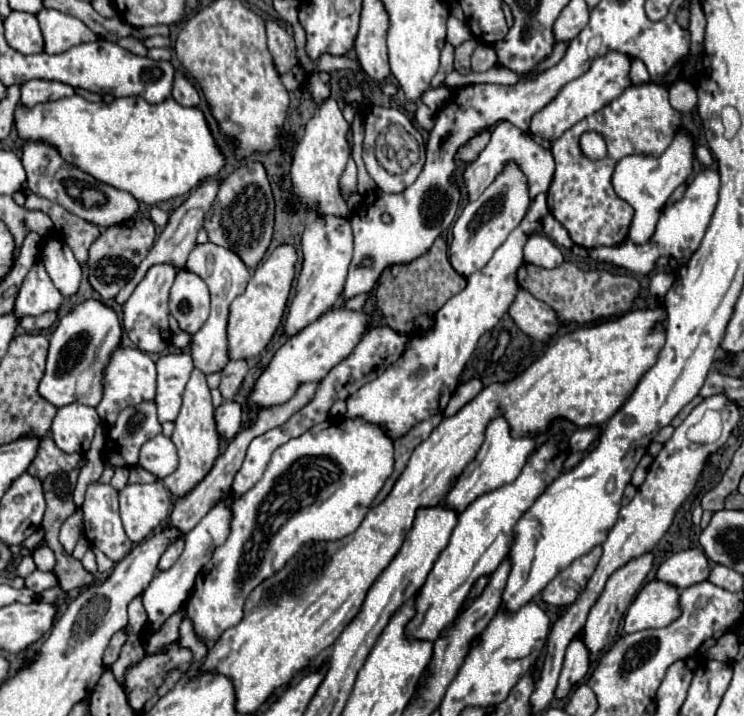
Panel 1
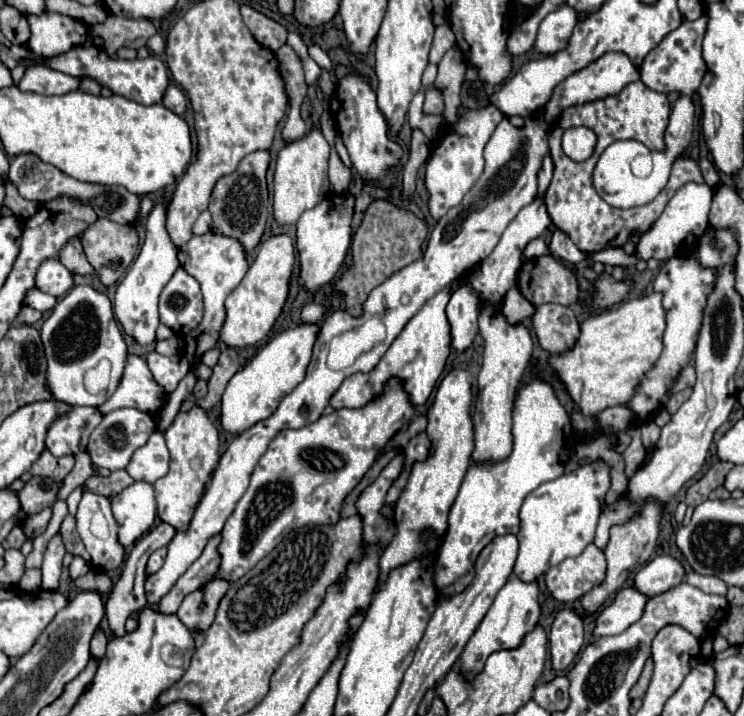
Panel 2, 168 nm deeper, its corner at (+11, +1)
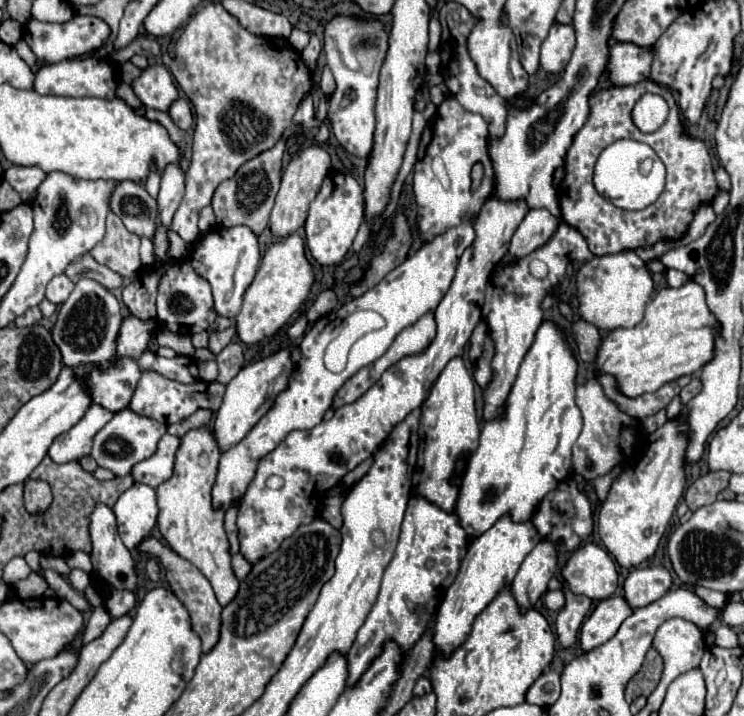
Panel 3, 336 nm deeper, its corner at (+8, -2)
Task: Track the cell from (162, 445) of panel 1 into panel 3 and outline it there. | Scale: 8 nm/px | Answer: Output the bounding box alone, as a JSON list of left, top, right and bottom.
[133,433,181,487]

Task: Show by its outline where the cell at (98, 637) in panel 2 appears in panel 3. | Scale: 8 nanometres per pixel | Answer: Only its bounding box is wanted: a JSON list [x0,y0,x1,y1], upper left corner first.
[83,607,111,643]

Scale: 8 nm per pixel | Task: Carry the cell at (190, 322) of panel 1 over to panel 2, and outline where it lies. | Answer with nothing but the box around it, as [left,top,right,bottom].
[160,268,202,334]

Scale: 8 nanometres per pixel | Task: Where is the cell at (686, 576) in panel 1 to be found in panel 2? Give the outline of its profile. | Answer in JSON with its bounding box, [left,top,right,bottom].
[634,554,686,598]

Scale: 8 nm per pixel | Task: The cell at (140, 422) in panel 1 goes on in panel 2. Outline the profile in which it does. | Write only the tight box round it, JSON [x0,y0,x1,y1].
[88,408,156,470]

